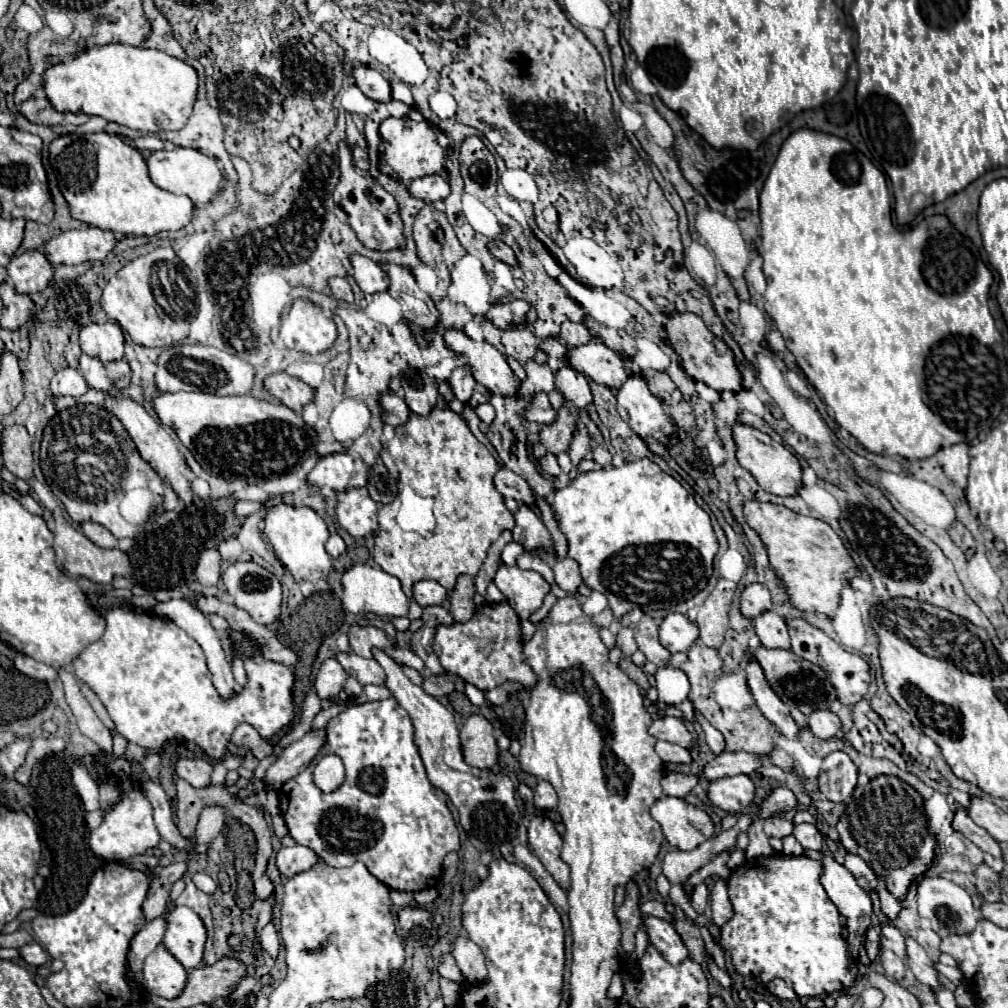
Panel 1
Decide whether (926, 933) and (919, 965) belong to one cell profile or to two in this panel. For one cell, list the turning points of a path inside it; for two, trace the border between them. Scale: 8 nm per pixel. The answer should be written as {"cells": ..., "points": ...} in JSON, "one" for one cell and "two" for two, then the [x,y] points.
{"cells":"two","points":[[912,933],[913,938],[916,938],[916,941],[926,950],[928,957],[933,962]]}

